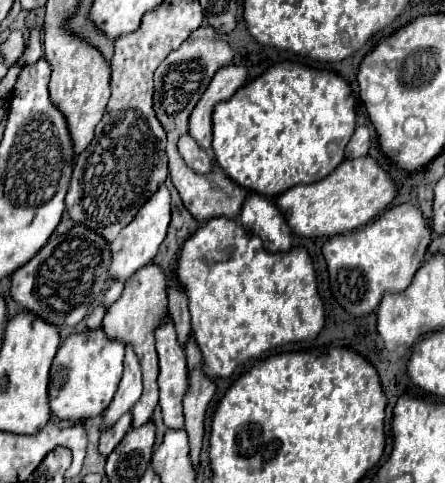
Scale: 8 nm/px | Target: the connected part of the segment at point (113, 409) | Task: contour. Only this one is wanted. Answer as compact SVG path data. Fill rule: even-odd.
M126 345L124 375L122 375L120 387L118 387L112 403L104 411L104 417L102 417L102 423L100 423L100 431L110 429L124 413L132 411L132 407L134 407L134 403L138 403L140 395L142 395L140 363L138 363L138 357L134 355L134 349L130 345Z

